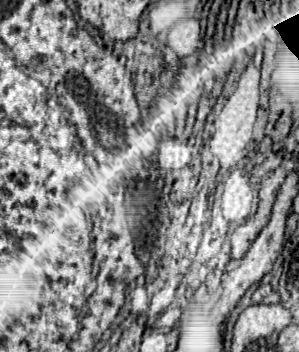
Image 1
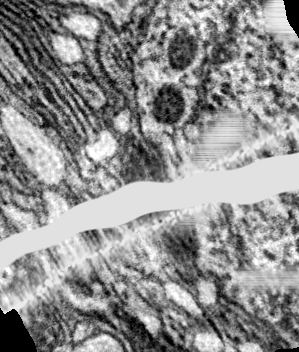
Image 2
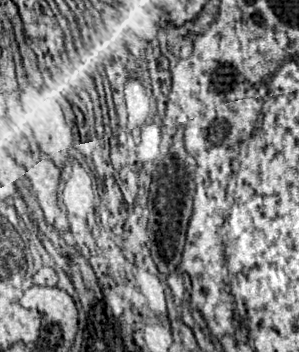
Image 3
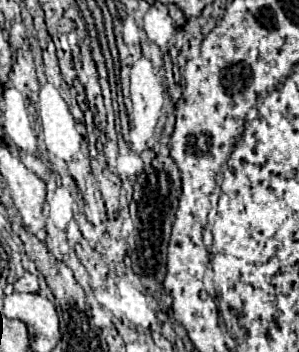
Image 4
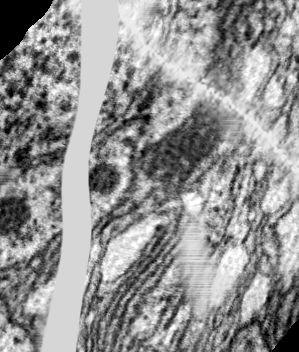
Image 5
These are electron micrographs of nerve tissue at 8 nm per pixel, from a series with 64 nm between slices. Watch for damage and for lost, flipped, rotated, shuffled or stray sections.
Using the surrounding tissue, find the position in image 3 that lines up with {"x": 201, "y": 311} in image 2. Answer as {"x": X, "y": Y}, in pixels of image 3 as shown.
{"x": 163, "y": 303}

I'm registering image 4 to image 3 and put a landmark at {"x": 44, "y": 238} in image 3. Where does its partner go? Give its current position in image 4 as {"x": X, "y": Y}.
{"x": 25, "y": 247}

